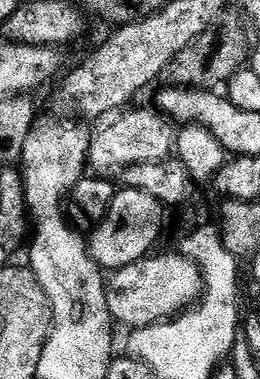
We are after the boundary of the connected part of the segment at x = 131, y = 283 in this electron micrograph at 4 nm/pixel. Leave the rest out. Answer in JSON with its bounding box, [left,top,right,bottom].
[105,254,205,329]

